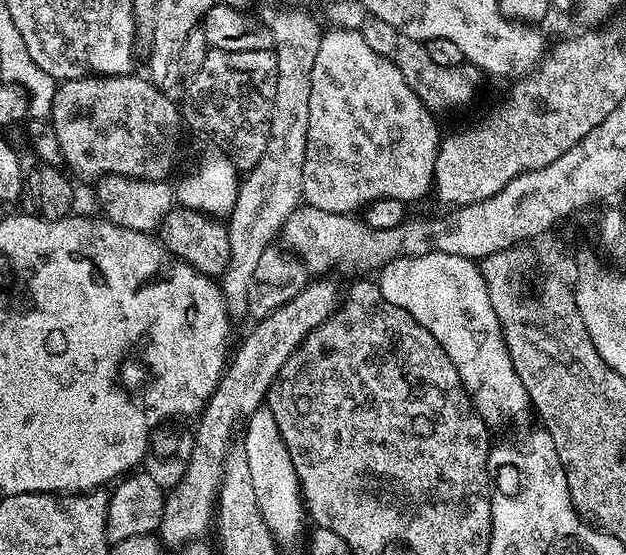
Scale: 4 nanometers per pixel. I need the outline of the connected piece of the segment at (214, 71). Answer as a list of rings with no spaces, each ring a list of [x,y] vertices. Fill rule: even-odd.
[[[208,49],[201,68],[197,68],[197,72],[190,75],[186,82],[182,87],[182,121],[186,125],[188,122],[197,133],[212,138],[214,145],[230,158],[236,170],[246,172],[253,169],[261,160],[261,152],[265,152],[265,144],[271,135],[273,96],[277,96],[277,60],[274,53],[271,50],[221,52]]]

